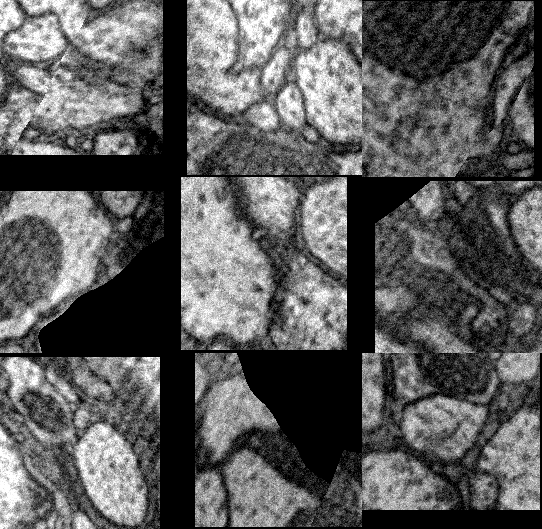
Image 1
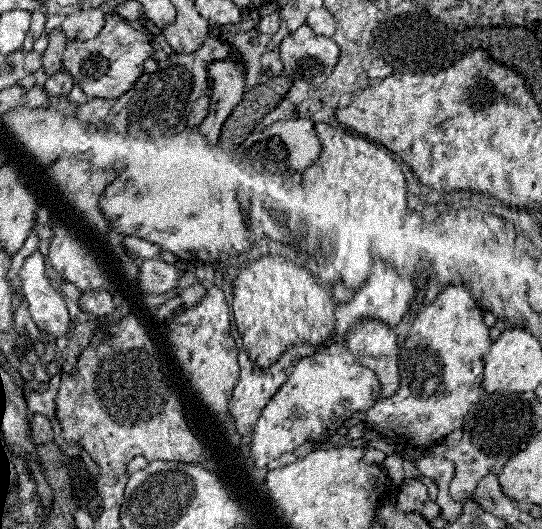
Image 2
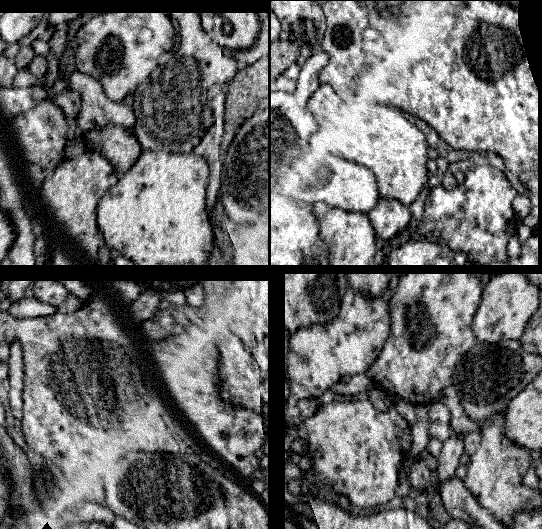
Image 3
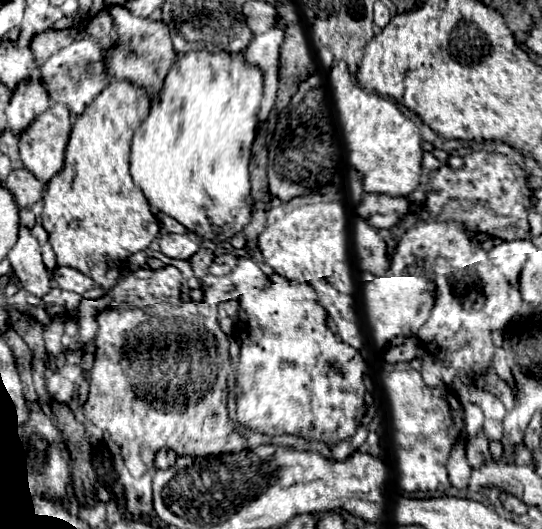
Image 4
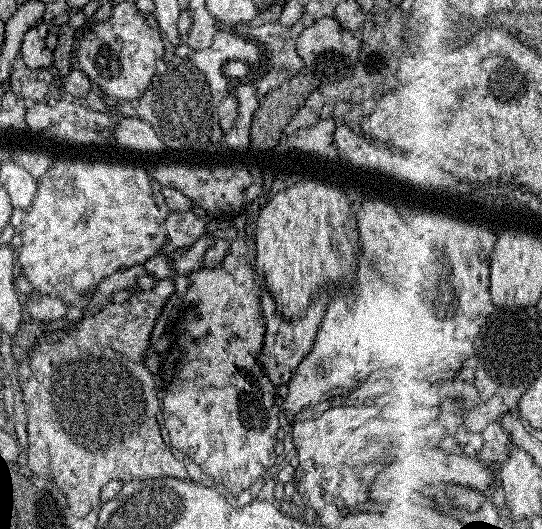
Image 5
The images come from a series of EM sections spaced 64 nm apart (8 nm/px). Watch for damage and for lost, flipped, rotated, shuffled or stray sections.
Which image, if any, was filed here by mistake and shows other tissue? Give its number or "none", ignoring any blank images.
1

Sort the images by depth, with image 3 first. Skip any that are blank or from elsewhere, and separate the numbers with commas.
3, 4, 5, 2

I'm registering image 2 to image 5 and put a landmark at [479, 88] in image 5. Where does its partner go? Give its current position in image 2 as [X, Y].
[457, 102]

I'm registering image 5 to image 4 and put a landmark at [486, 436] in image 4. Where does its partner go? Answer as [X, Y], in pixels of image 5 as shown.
[438, 434]

